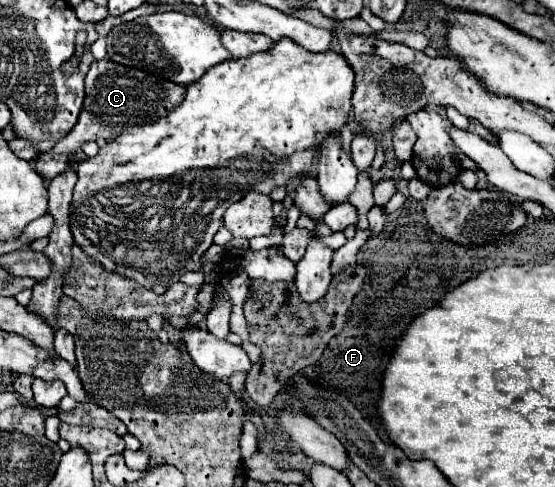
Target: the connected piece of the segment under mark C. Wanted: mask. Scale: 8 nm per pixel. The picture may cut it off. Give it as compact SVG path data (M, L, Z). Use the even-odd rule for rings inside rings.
M110 59L94 61L84 79L84 85L86 85L86 97L84 97L78 123L64 139L60 139L54 145L54 149L46 151L44 155L38 155L38 159L34 161L34 169L48 181L54 179L58 173L74 167L74 159L80 153L84 143L98 141L98 139L114 141L114 137L118 137L118 133L122 133L128 127L158 121L170 109L182 103L184 91L186 91L186 85L166 81L152 73L144 73L134 67L114 63Z

